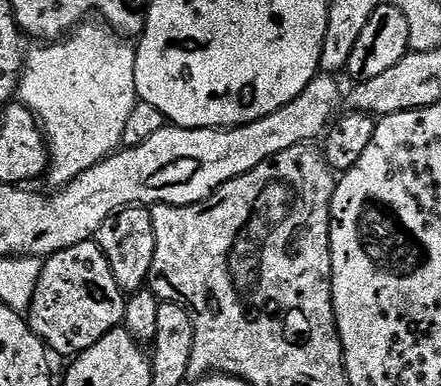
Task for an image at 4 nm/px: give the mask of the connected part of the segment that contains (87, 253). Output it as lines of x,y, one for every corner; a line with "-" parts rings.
95,241
74,244
74,248
43,259
32,303
26,311
28,327
53,355
79,356
123,323
125,301
126,295
118,288
118,280
114,280
114,272
110,272
110,264

